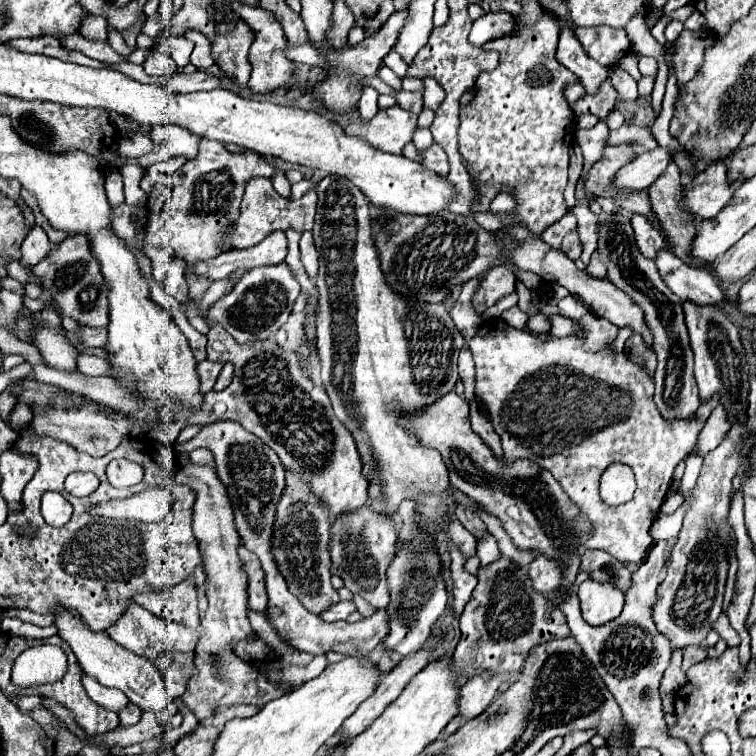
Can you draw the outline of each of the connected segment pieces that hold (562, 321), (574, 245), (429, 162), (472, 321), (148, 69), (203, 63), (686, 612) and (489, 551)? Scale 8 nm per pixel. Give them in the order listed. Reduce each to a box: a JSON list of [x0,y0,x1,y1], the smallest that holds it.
[[552,316,582,338],[562,230,582,260],[420,143,449,177],[450,278,482,340],[144,50,178,78],[188,32,214,70],[652,426,746,648],[478,536,500,566]]

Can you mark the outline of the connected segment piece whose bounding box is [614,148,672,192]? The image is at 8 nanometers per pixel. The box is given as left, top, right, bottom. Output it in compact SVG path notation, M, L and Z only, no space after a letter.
M654 148L650 152L644 152L618 170L618 176L614 176L614 186L628 192L646 190L664 172L664 168L670 162L672 156L664 148Z

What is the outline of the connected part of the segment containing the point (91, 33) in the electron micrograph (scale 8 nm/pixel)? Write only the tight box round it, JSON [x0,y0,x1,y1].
[80,14,108,40]

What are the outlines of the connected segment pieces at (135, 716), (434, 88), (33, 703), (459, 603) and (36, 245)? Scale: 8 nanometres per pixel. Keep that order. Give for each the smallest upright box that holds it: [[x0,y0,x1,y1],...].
[[118,702,142,726],[423,78,445,111],[12,696,42,712],[450,546,476,616],[20,226,50,268]]

